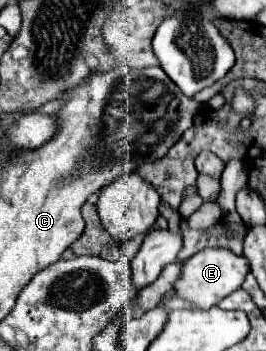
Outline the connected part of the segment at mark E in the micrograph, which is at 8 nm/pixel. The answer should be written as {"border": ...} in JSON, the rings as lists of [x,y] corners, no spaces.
{"border":[[[205,248],[183,262],[181,274],[173,282],[173,294],[191,302],[199,310],[207,310],[215,306],[219,300],[223,300],[223,296],[227,296],[229,292],[241,288],[247,272],[249,264],[247,260],[243,260],[243,256],[235,256],[233,252],[223,248]]]}

